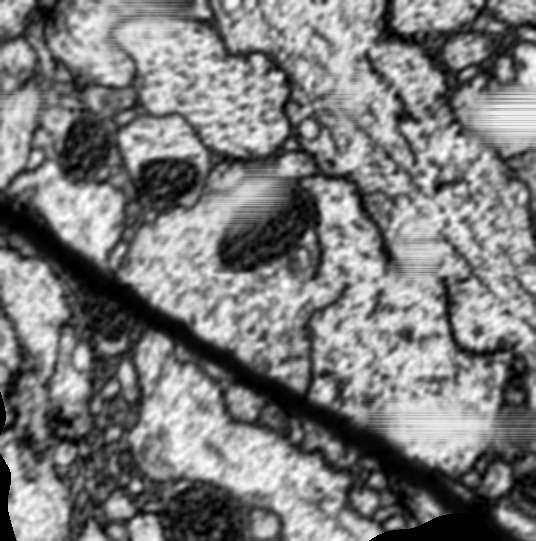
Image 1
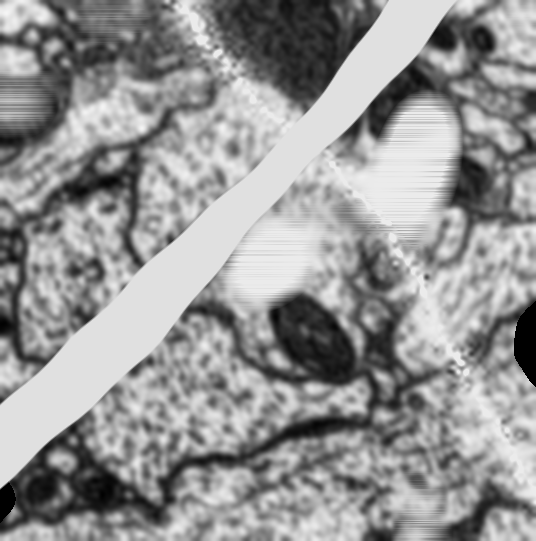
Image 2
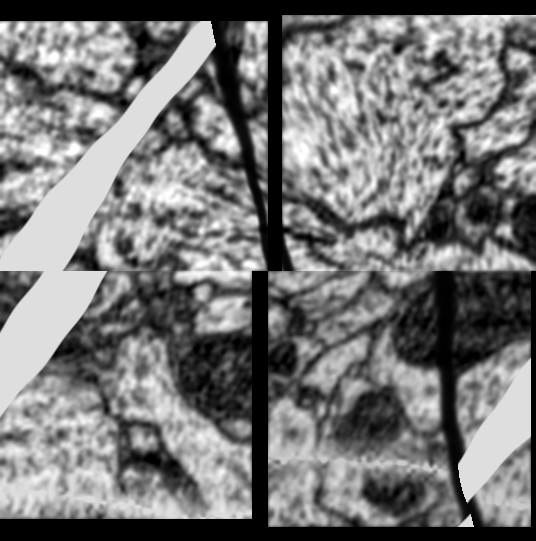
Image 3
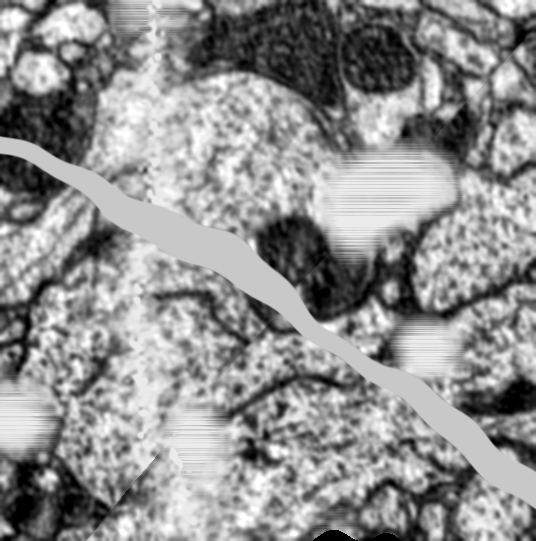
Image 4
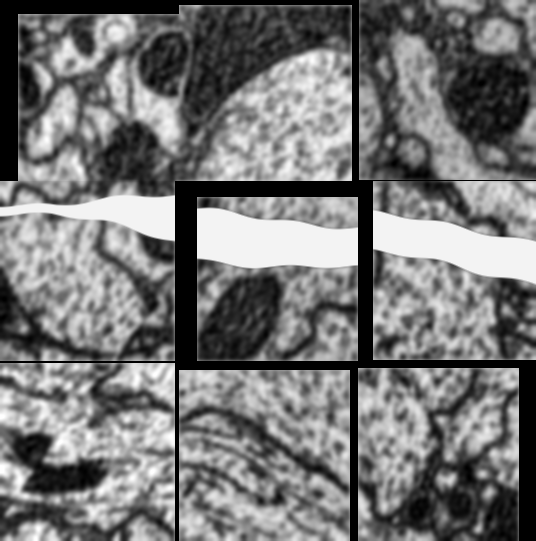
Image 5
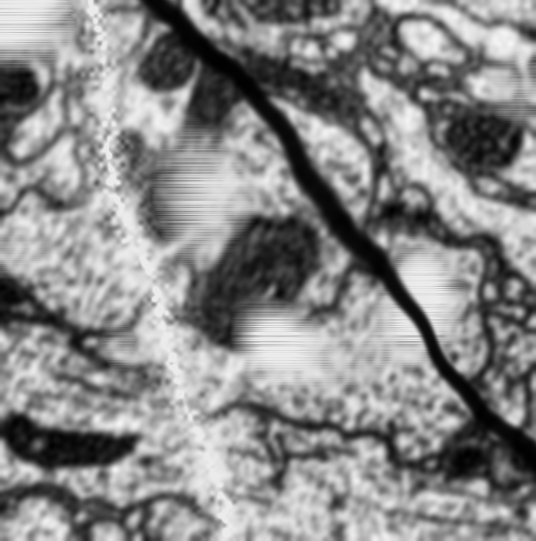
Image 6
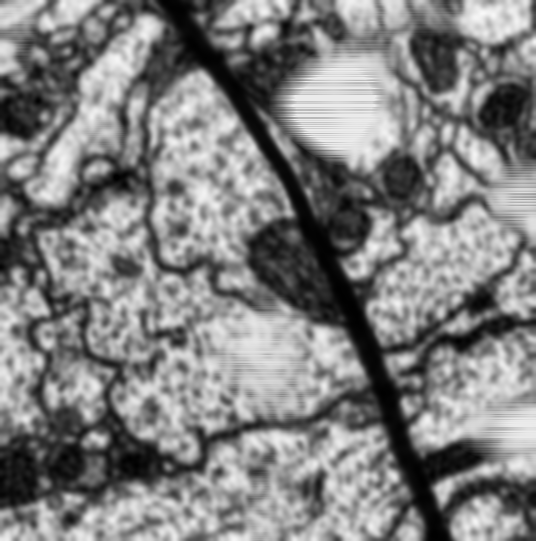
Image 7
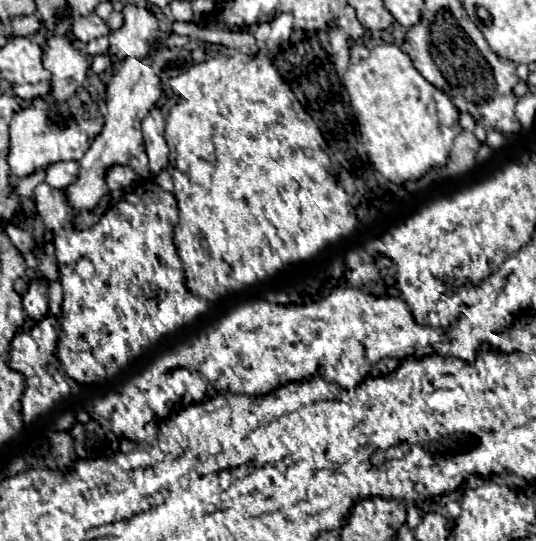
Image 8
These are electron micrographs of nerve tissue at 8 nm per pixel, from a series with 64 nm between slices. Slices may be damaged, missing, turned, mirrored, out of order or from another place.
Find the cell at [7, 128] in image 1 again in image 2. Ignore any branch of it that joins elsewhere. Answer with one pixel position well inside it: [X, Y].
[499, 130]

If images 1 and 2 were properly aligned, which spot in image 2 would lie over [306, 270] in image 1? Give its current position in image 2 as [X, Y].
[271, 367]

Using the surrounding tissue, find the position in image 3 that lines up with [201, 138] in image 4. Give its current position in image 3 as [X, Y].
[69, 425]

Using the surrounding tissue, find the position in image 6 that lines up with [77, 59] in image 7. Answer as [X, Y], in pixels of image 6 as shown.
[423, 91]

